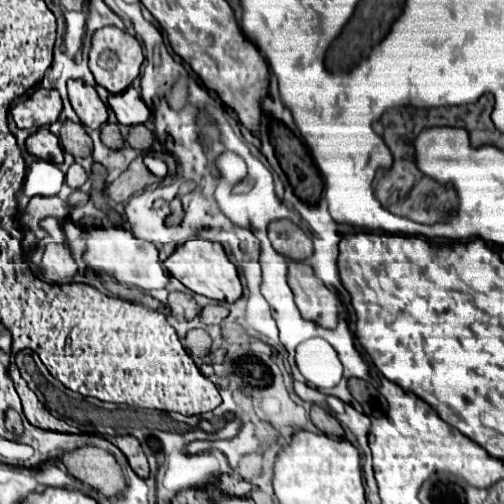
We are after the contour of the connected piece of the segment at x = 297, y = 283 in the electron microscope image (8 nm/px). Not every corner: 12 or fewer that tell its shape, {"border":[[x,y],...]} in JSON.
{"border":[[288,263],[288,285],[306,319],[334,327],[338,299],[308,263]]}

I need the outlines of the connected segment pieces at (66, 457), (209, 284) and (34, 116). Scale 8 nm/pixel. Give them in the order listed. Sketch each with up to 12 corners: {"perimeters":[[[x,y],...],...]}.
{"perimeters":[[[100,447],[62,453],[68,473],[106,497],[124,489],[114,457]],[[192,239],[164,267],[184,287],[236,301],[242,285],[222,245]],[[38,87],[12,107],[18,127],[44,127],[60,115],[56,89]]]}

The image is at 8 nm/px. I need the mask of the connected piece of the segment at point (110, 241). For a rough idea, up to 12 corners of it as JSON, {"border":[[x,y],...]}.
{"border":[[82,227],[86,267],[144,291],[168,271],[150,241],[122,227]]}

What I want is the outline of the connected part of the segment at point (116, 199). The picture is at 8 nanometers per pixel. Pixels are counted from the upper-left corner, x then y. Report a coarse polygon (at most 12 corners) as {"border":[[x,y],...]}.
{"border":[[142,155],[118,179],[106,183],[112,203],[126,201],[150,183],[160,183]]}

